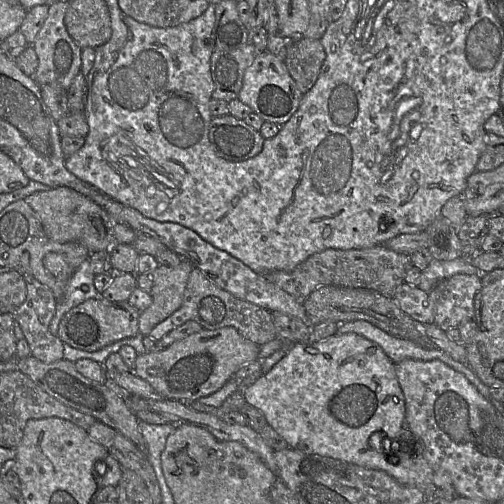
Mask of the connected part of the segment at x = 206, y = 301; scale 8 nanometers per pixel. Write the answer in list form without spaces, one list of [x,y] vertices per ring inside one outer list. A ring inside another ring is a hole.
[[[193,267],[183,296],[181,306],[168,318],[157,324],[148,334],[158,340],[174,328],[187,321],[198,322],[204,329],[213,330],[231,326],[252,342],[263,345],[277,337],[272,313],[256,304],[237,298],[230,292],[219,287],[202,270]]]

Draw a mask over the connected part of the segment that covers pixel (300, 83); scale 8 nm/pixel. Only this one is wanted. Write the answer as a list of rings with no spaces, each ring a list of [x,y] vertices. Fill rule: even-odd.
[[[307,37],[296,39],[287,48],[283,62],[303,95],[316,83],[325,56],[321,41]]]

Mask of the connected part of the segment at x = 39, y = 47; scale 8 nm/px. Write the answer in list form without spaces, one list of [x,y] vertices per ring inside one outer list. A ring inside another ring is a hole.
[[[56,2],[48,7],[47,18],[31,44],[38,57],[38,67],[33,79],[39,86],[60,86],[67,90],[81,72],[82,48],[70,37],[64,23],[68,5],[67,2]]]

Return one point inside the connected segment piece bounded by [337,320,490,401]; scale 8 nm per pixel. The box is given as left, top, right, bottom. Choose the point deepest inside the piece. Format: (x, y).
(397, 349)

